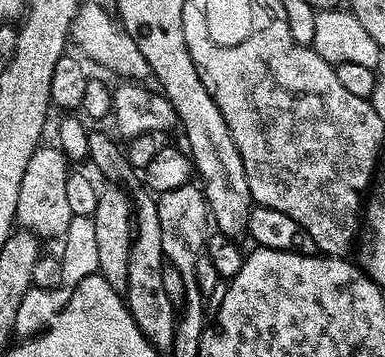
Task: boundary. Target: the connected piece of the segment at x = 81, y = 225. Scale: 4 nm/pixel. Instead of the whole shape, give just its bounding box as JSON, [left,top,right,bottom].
[16,217,99,339]

